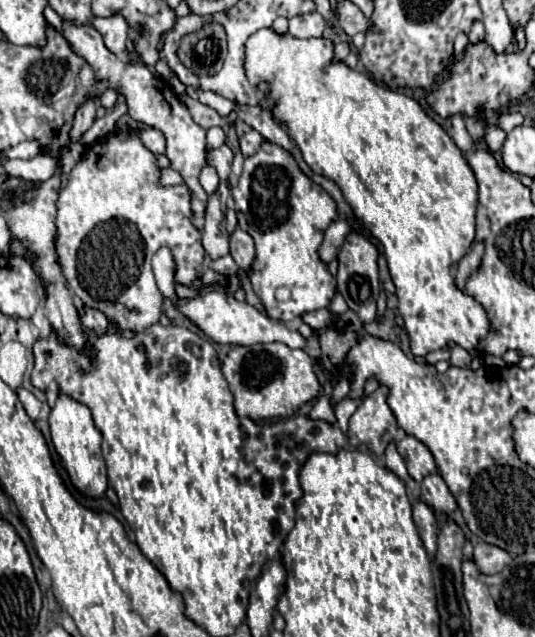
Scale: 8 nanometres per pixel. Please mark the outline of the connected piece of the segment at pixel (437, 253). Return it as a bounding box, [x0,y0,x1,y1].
[246,30,490,358]

